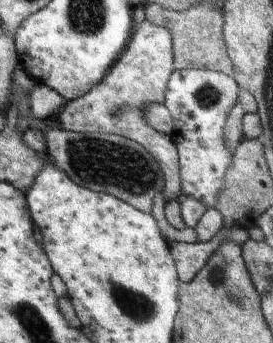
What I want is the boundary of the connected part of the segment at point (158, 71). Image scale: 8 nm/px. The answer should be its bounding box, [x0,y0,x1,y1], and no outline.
[51,18,183,204]

